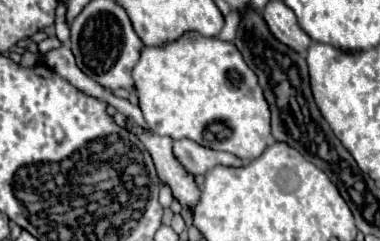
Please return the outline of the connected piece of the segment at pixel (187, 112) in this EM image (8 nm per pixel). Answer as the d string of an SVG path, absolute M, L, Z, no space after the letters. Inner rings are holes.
M186 33L166 47L144 47L140 61L132 69L140 109L152 133L170 139L190 139L202 147L232 153L244 161L252 161L268 147L270 137L270 109L258 89L254 71L242 61L232 43L220 39L206 39L198 33Z

